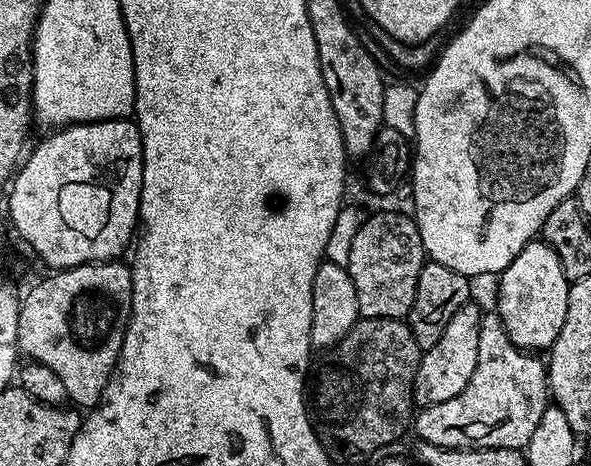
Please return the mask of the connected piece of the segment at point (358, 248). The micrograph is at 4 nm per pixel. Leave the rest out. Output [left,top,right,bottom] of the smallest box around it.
[347,212,426,320]

